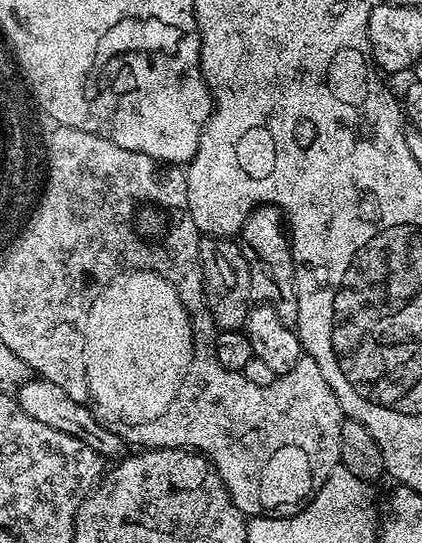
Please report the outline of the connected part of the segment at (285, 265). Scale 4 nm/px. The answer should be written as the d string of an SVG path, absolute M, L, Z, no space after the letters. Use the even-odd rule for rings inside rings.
M277 206L256 207L240 231L244 260L248 260L250 292L255 303L269 306L280 324L297 327L298 297L294 287L294 262L290 259L290 236L284 225L284 215Z

